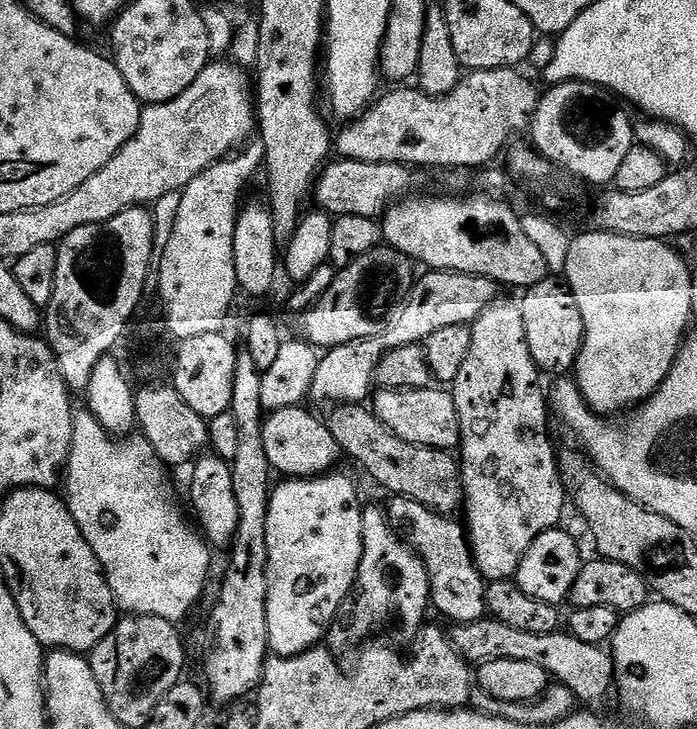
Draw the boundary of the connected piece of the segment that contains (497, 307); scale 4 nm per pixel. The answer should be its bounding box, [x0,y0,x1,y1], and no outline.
[450,298,568,581]

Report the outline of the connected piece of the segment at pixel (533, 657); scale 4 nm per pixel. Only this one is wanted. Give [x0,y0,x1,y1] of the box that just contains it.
[450,618,614,706]

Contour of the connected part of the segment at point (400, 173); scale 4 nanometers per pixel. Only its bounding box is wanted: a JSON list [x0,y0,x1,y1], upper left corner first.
[314,158,413,220]

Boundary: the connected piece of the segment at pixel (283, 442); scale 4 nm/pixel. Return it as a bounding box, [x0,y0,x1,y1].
[262,406,342,478]

